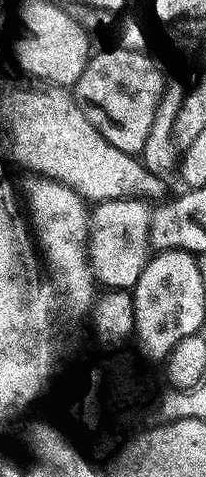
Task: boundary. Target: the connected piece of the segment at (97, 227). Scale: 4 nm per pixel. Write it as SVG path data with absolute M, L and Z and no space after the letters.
M140 197L105 199L93 207L89 254L96 280L107 289L133 289L145 273L145 265L153 254L151 245L151 213L153 207Z

